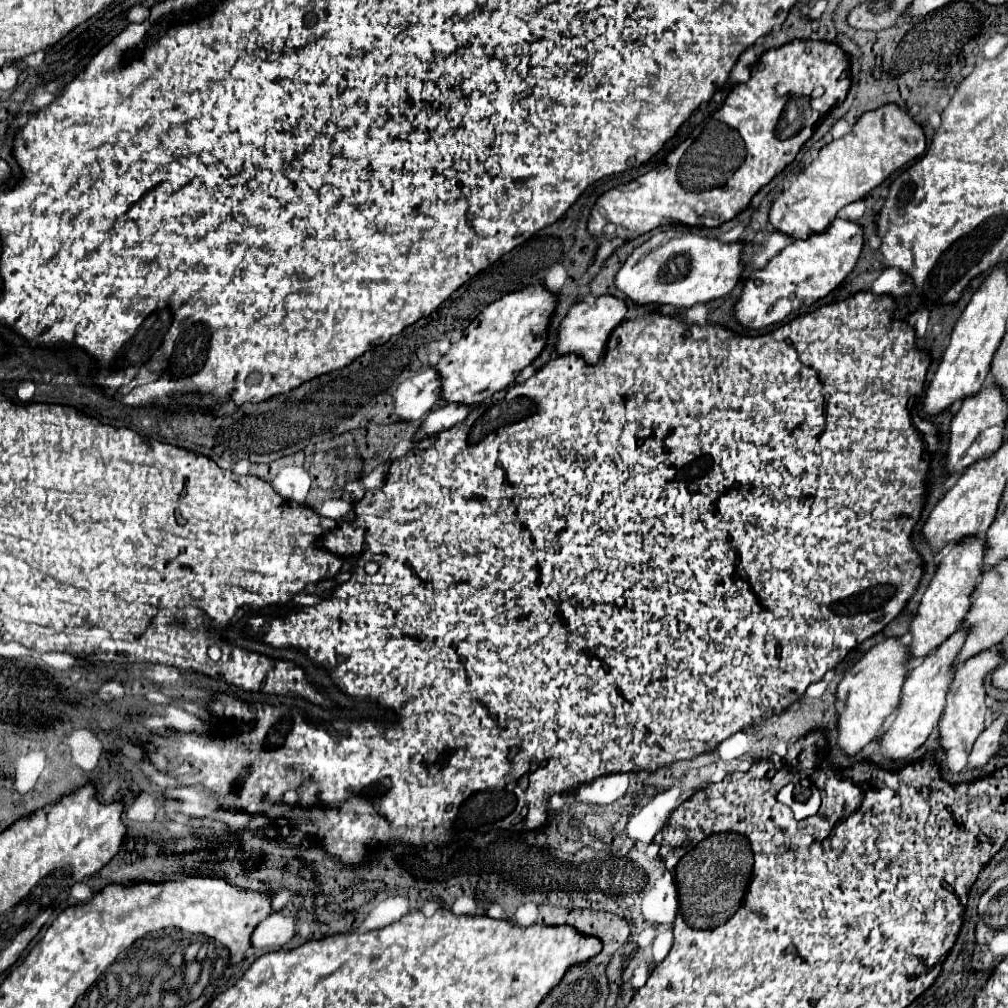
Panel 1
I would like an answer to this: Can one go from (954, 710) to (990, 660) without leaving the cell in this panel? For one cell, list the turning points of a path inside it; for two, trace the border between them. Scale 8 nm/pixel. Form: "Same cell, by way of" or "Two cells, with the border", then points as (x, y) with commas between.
Same cell, by way of (965, 684)

